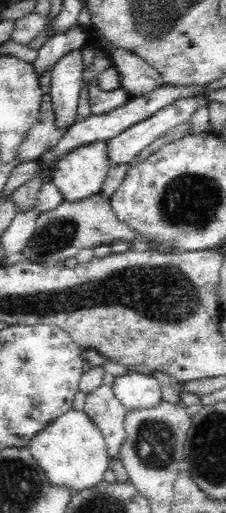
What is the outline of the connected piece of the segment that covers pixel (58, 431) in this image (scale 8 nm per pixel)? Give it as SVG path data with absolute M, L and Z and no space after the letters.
M70 409L59 415L46 429L30 441L29 450L52 487L68 488L80 493L81 489L93 488L103 480L108 468L108 452L103 434L83 410Z

